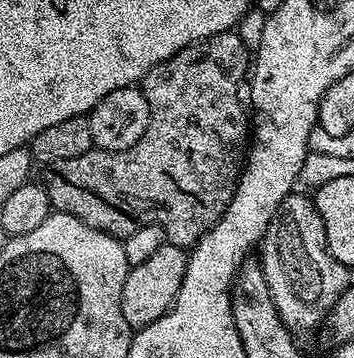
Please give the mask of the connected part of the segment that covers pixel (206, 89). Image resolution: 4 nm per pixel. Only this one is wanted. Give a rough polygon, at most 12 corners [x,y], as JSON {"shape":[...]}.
{"shape":[[236,30],[142,81],[146,134],[47,165],[53,209],[191,249],[250,148]]}

